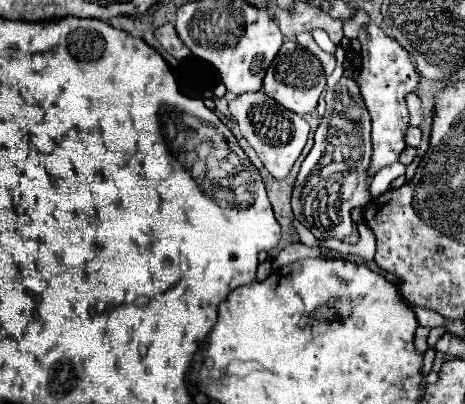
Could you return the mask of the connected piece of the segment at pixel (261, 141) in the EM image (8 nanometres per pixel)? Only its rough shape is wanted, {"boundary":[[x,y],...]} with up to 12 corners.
{"boundary":[[263,90],[229,102],[241,136],[277,180],[291,172],[307,120]]}

